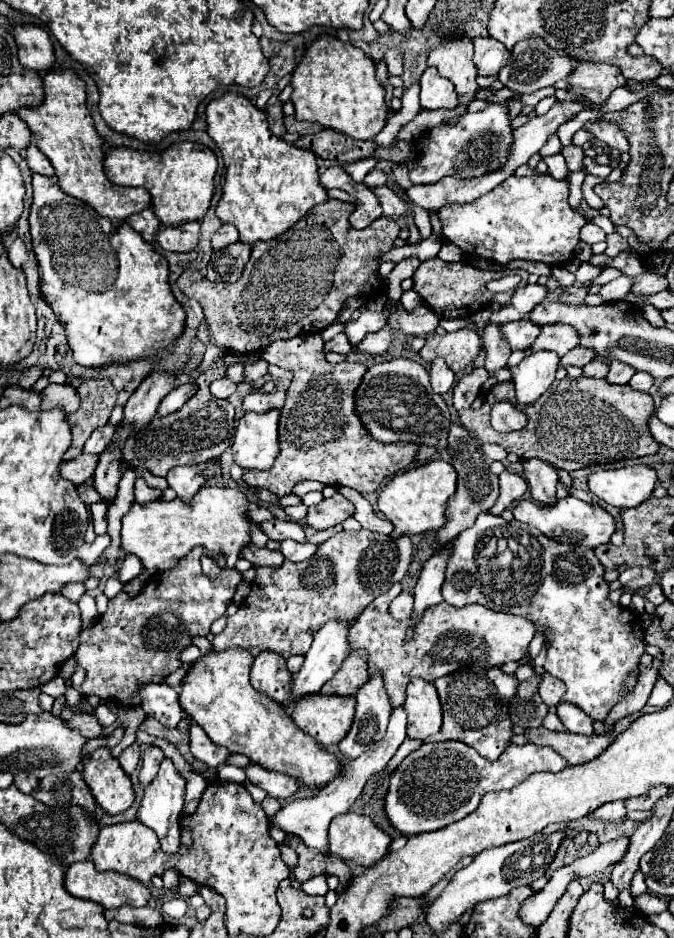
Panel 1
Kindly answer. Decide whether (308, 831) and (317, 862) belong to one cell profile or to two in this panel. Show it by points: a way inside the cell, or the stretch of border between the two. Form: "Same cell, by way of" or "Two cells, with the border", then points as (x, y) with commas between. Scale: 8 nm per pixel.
Two cells, with the border (288, 835), (295, 834), (296, 836), (302, 838), (302, 840), (308, 846), (311, 846), (316, 850), (320, 850), (322, 854), (329, 855)

